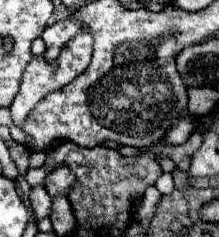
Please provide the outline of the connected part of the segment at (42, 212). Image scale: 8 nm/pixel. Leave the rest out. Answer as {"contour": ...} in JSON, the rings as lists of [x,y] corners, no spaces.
{"contour":[[[35,186],[35,190],[31,190],[29,200],[31,200],[31,208],[33,208],[37,220],[49,218],[49,214],[51,214],[51,198],[47,196],[45,186]]]}

